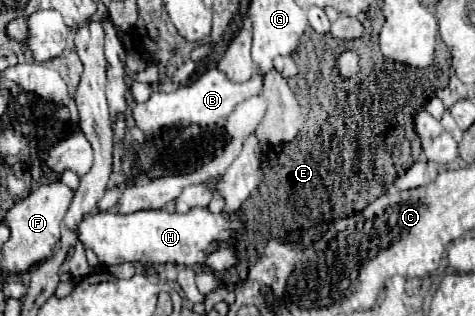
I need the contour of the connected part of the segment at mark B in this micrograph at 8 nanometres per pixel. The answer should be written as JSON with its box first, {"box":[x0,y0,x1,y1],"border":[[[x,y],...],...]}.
{"box":[133,68,263,136],"border":[[[217,68],[207,70],[203,76],[199,76],[193,84],[183,86],[175,92],[153,92],[151,98],[143,104],[135,104],[133,106],[133,118],[139,130],[145,132],[145,136],[157,136],[161,130],[165,128],[185,128],[185,126],[201,126],[201,128],[211,128],[214,125],[225,125],[227,118],[233,108],[259,94],[263,86],[263,78],[261,76],[253,76],[249,82],[245,84],[235,84],[231,80],[227,80],[227,76],[223,76],[223,72],[219,72]]]}

